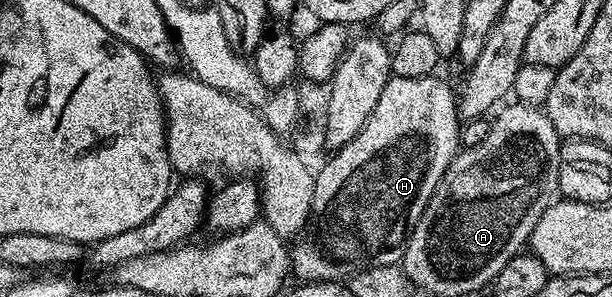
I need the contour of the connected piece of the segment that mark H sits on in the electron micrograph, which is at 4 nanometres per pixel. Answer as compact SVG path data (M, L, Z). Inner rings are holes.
M391 75L389 82L384 86L384 94L380 94L380 102L376 102L376 110L364 122L360 134L352 138L344 147L337 149L334 156L322 169L317 169L314 177L314 207L312 209L312 220L314 224L314 236L318 239L318 248L330 260L335 260L338 264L347 264L350 270L361 270L363 268L375 268L376 266L388 266L398 264L402 259L402 253L406 251L406 244L410 241L410 232L420 222L440 178L448 170L450 163L460 151L460 117L458 114L459 97L453 92L444 81L441 75L425 76L424 78L400 78Z

